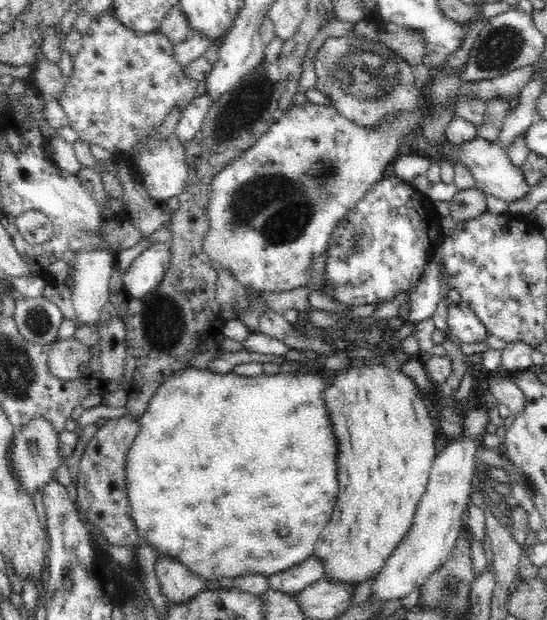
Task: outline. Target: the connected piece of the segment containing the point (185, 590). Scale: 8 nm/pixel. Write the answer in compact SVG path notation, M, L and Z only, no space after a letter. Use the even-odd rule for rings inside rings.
M157 558L155 573L161 586L162 594L174 604L184 604L194 600L200 592L206 590L206 581L198 578L183 564L171 558Z

